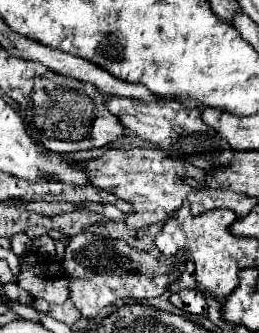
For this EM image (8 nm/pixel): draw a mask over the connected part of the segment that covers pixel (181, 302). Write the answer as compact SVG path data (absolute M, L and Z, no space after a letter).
M185 289L185 291L179 291L179 293L171 293L169 301L185 313L207 315L207 299L199 289Z

